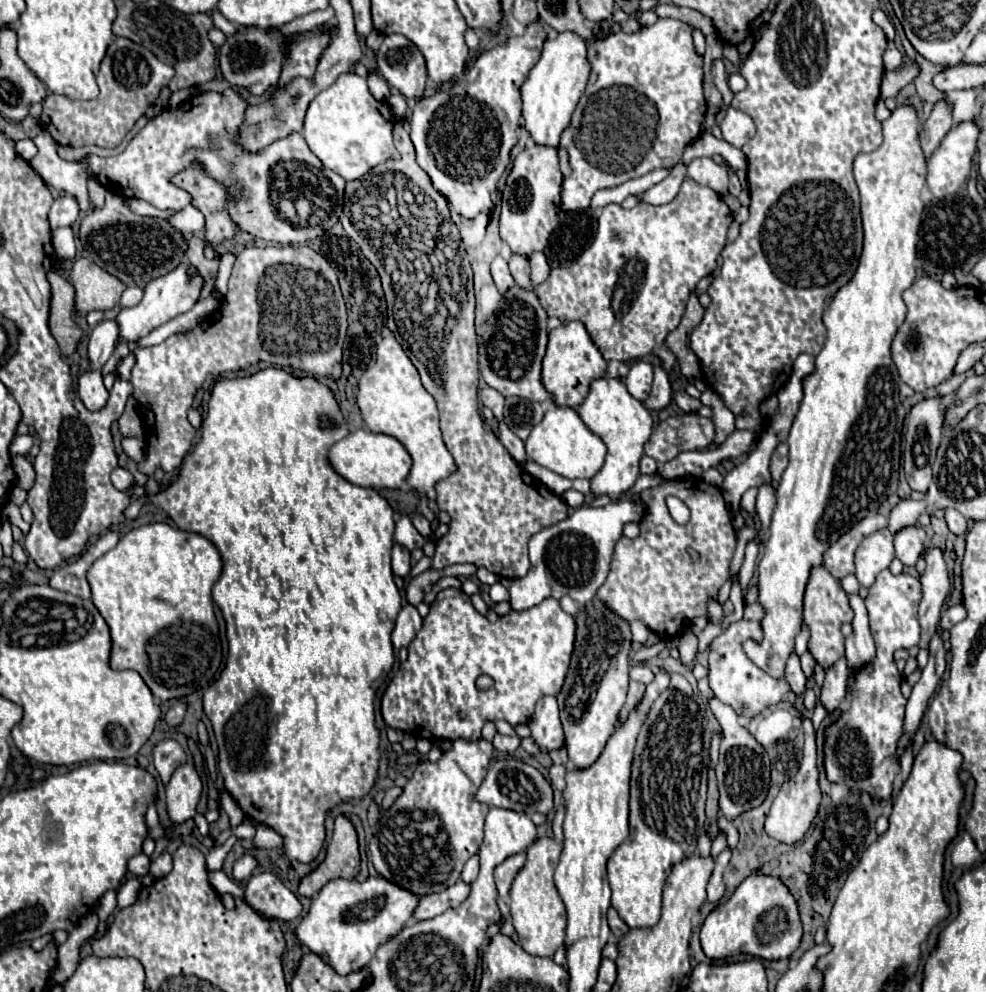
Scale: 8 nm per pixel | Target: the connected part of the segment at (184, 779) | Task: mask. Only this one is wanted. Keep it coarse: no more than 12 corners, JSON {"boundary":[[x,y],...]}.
{"boundary":[[192,762],[166,786],[168,816],[182,824],[196,816],[202,782]]}

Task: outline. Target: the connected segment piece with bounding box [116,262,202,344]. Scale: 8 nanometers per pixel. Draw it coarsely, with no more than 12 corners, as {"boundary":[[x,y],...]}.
{"boundary":[[184,262],[146,284],[116,316],[118,344],[150,334],[196,304],[202,276]]}

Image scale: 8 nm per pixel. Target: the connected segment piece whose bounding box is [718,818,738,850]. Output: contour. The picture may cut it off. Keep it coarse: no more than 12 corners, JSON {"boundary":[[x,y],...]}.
{"boundary":[[718,820],[718,828],[726,838],[726,848],[738,844],[738,832],[728,820]]}

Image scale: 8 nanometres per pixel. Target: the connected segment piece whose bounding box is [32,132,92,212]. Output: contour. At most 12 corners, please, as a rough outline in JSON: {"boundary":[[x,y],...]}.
{"boundary":[[48,132],[36,138],[32,168],[48,186],[76,196],[92,208],[88,162],[62,160]]}

